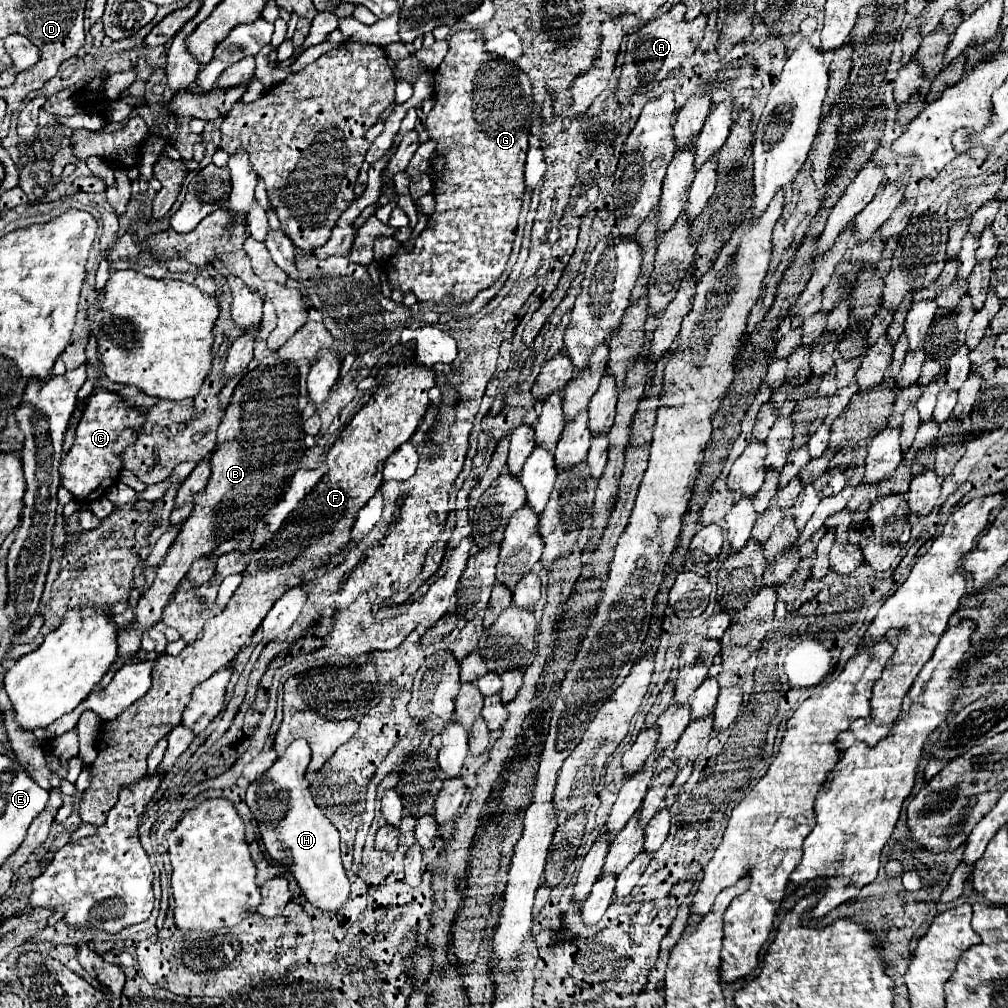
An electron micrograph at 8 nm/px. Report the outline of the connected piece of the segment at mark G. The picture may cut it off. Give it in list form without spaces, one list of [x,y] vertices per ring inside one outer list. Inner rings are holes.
[[[461,30],[455,32],[449,38],[449,52],[445,56],[445,60],[441,62],[441,66],[435,72],[435,106],[427,116],[425,128],[429,130],[431,138],[437,142],[437,154],[445,152],[445,160],[447,160],[447,168],[443,174],[437,176],[437,180],[433,182],[433,198],[437,202],[433,216],[429,218],[427,228],[419,234],[413,252],[407,252],[403,246],[397,250],[397,254],[393,258],[387,260],[387,278],[391,282],[391,286],[399,286],[405,292],[413,290],[417,300],[435,300],[435,302],[443,302],[445,298],[455,298],[459,302],[469,302],[479,290],[489,288],[493,282],[497,282],[497,278],[501,276],[509,254],[511,254],[511,246],[513,246],[513,236],[515,236],[515,228],[517,228],[517,218],[519,218],[519,210],[521,210],[521,202],[523,202],[523,194],[525,194],[525,178],[523,178],[523,166],[525,166],[525,152],[527,152],[527,136],[529,136],[529,128],[531,128],[531,106],[533,106],[533,98],[531,98],[531,82],[525,76],[523,70],[519,70],[515,64],[507,64],[503,58],[489,54],[485,50],[485,38],[479,30]]]

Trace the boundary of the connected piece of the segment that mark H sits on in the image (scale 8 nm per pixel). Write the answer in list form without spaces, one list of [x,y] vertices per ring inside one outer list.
[[[295,740],[289,744],[285,754],[281,754],[263,776],[249,784],[247,806],[259,822],[269,856],[293,872],[313,906],[335,912],[349,898],[349,880],[341,864],[339,832],[315,804],[309,782],[305,780],[309,762],[311,748],[307,740]]]

